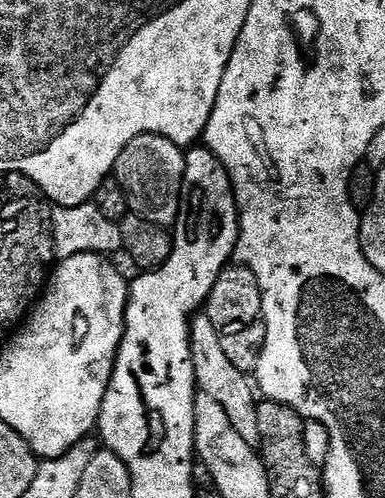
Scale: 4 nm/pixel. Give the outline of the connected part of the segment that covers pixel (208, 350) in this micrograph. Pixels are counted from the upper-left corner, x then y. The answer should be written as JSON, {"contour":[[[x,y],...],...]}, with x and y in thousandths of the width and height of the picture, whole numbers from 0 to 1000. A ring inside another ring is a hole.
{"contour":[[[527,624],[509,629],[496,641],[496,711],[514,779],[530,789],[553,793],[553,801],[574,809],[584,833],[595,833],[595,849],[605,849],[605,857],[623,869],[626,882],[636,882],[636,890],[670,896],[678,863],[668,857],[673,805],[665,775],[644,751],[605,737],[605,727],[584,715],[584,705],[574,697],[574,681],[564,675],[553,647]]]}

